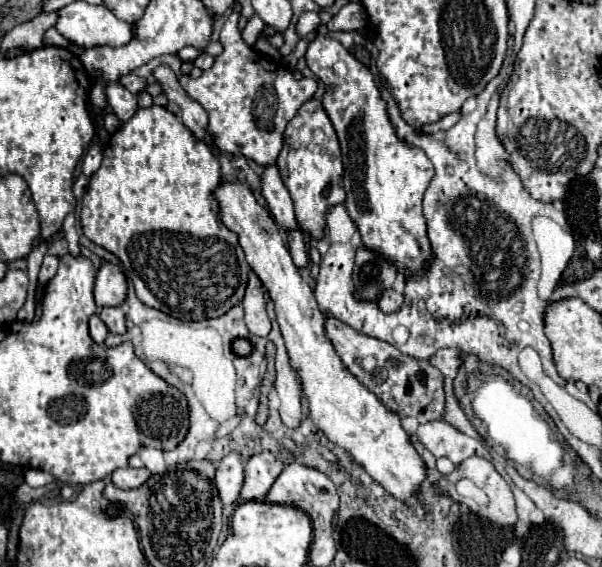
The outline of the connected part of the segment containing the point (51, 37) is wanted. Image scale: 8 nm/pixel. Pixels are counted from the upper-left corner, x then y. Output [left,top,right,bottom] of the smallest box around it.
[44,26,68,48]

